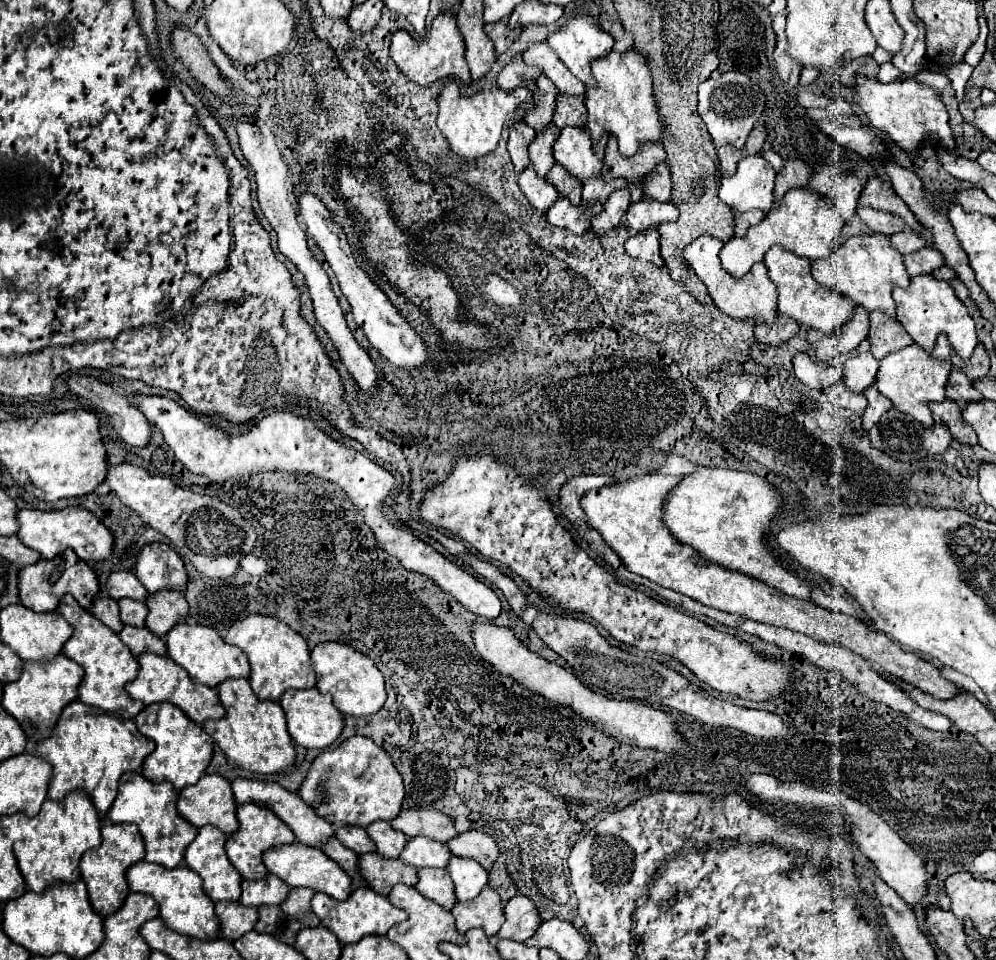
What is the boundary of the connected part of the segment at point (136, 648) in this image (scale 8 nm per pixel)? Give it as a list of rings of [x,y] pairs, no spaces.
[[[126,625],[122,631],[120,631],[120,639],[128,645],[128,649],[132,651],[134,657],[142,655],[142,653],[156,653],[156,655],[166,655],[166,649],[164,649],[164,641],[150,633],[146,627],[130,627]]]

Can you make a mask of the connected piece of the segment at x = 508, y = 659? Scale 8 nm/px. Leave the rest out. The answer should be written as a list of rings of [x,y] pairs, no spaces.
[[[474,623],[472,625],[472,637],[476,643],[478,653],[492,663],[500,673],[514,677],[516,681],[520,681],[520,685],[528,687],[530,691],[544,695],[548,701],[554,701],[558,705],[570,707],[572,711],[576,711],[578,715],[582,715],[590,725],[594,725],[596,729],[616,737],[622,743],[628,745],[638,745],[638,747],[650,747],[650,749],[660,749],[666,753],[684,753],[686,743],[680,741],[680,735],[676,733],[674,721],[670,715],[666,715],[660,709],[652,709],[650,705],[638,703],[638,701],[616,701],[616,699],[608,699],[600,693],[590,691],[588,687],[584,687],[580,683],[578,677],[574,677],[570,671],[566,671],[564,667],[544,661],[542,657],[538,657],[536,653],[528,651],[510,629],[504,627],[496,627],[490,623]]]

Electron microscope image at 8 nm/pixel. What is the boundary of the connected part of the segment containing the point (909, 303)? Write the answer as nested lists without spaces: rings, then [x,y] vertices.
[[[916,275],[910,277],[910,285],[908,289],[894,289],[892,291],[894,301],[896,301],[896,317],[898,321],[904,325],[904,329],[912,335],[912,339],[924,347],[928,353],[934,349],[936,345],[936,337],[940,335],[940,331],[944,331],[948,335],[948,341],[952,343],[954,351],[968,359],[978,343],[976,339],[976,329],[974,329],[974,321],[968,315],[964,303],[954,295],[952,287],[946,281],[938,281],[932,275]]]

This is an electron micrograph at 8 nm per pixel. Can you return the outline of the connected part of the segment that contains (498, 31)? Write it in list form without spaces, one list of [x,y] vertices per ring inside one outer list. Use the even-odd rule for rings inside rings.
[[[496,21],[492,25],[486,25],[484,31],[492,39],[492,43],[496,47],[496,55],[500,55],[500,53],[504,53],[504,49],[508,49],[508,45],[512,45],[512,41],[520,35],[522,29],[508,29],[506,23]]]

